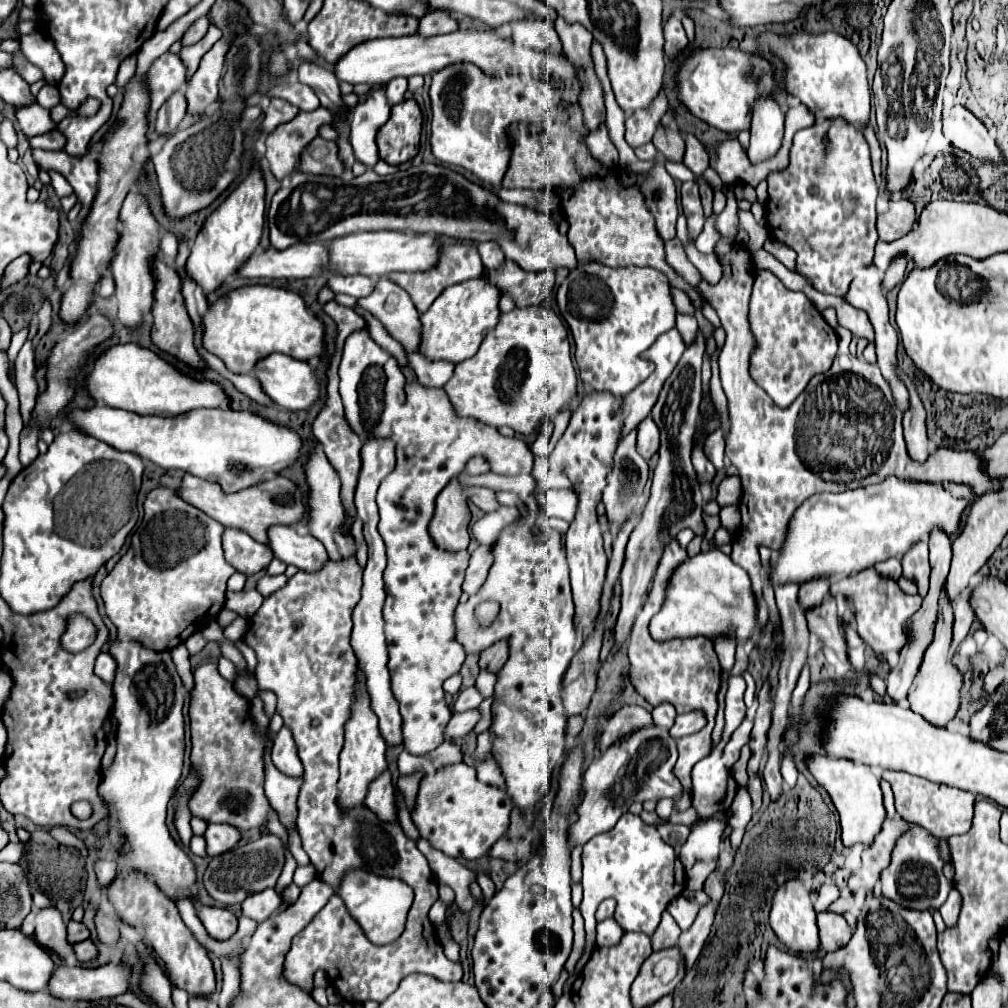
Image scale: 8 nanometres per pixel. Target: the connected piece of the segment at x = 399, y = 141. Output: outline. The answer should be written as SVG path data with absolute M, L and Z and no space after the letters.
M411 98L391 108L389 120L377 132L379 158L387 164L403 164L419 150L421 140L421 110Z

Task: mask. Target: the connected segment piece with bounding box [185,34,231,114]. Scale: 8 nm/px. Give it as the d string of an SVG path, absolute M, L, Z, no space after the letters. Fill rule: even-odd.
M223 34L213 48L203 56L199 70L187 84L187 104L191 114L205 114L207 106L217 100L217 84L223 74L225 54L231 46L231 34Z

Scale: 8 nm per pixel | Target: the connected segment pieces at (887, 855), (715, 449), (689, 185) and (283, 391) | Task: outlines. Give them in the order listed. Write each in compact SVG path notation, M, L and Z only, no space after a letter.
M891 818L885 820L879 836L875 836L871 846L867 846L861 854L861 870L848 880L848 888L851 892L859 888L873 888L877 884L881 870L891 860L891 850L905 828L907 824L903 824L903 820L891 820Z
M719 428L713 434L709 434L707 440L703 442L703 452L713 462L715 470L721 470L723 468L723 456L725 456L723 450L725 450L725 440L723 440L723 432Z
M683 182L683 186L681 186L681 206L683 206L683 214L687 218L689 240L695 242L699 232L703 230L703 224L705 224L697 182Z
M285 354L265 356L253 368L253 376L259 380L263 392L269 396L269 400L273 400L273 404L277 404L279 408L285 408L285 410L305 410L323 394L323 382L315 374L315 370L307 362L299 362Z

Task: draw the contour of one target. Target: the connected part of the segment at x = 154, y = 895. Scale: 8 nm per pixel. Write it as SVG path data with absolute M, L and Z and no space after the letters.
M133 874L121 880L115 878L115 882L107 888L107 900L111 902L111 906L123 922L143 930L145 940L155 948L155 952L163 960L173 988L181 988L189 996L201 998L211 996L215 992L215 974L207 950L185 928L177 912L177 906L171 900L167 900L167 896L163 896L153 882L145 880L141 874Z

